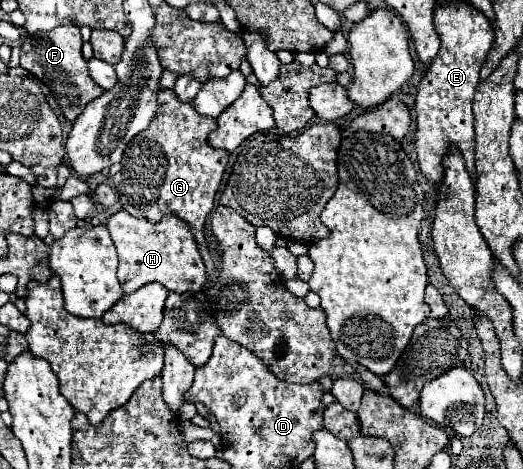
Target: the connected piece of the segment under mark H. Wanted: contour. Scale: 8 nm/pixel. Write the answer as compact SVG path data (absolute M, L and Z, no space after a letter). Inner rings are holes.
M120 210L110 216L106 224L118 258L118 280L122 290L134 292L148 282L164 284L172 292L188 292L188 290L202 290L206 284L206 266L196 246L196 240L186 226L180 222L176 214L162 214L160 222L146 222L146 218L134 218L126 210Z

